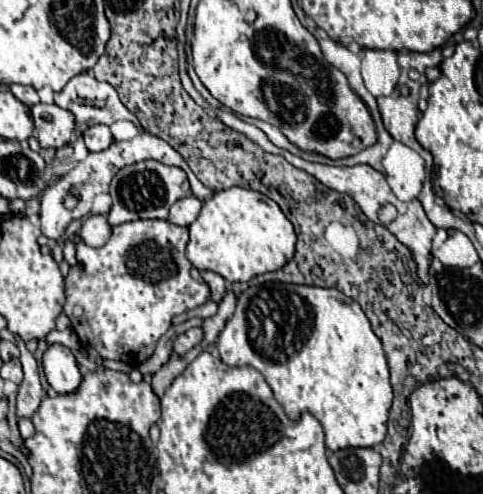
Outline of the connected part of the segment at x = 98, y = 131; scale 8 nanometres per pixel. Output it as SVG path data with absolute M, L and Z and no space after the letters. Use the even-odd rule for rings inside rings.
M93 125L83 133L83 141L89 151L99 153L113 143L113 137L111 137L111 131L107 125Z

